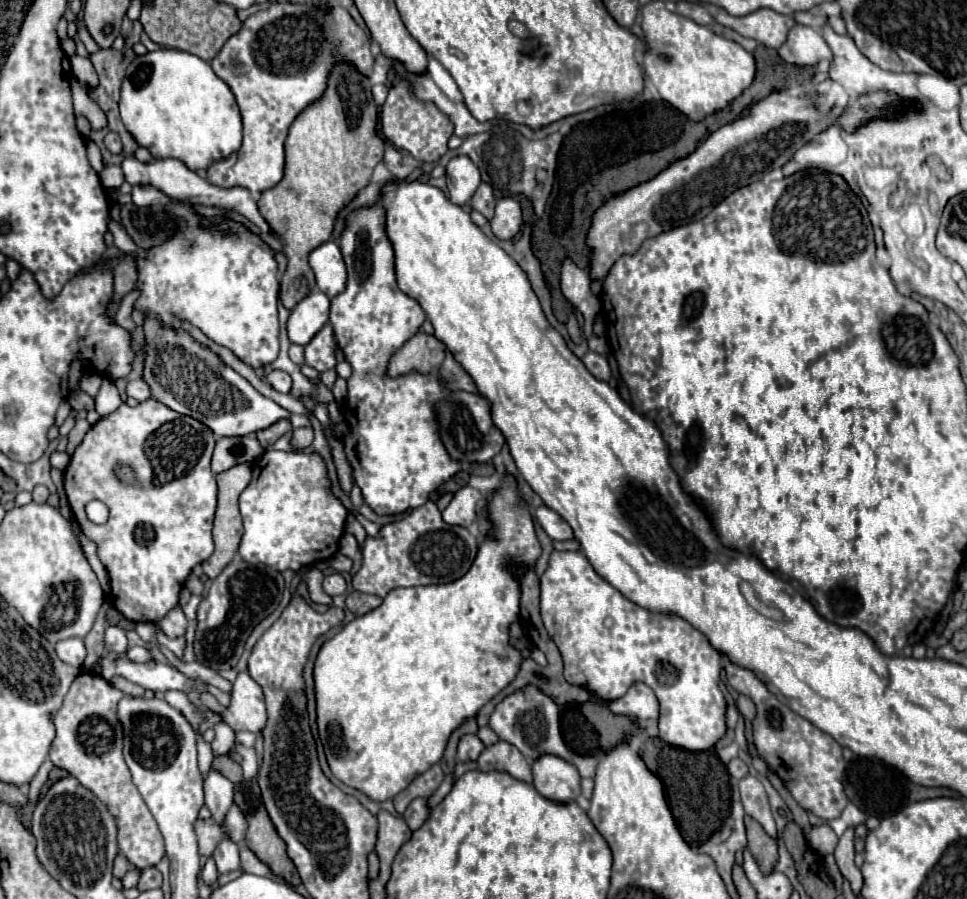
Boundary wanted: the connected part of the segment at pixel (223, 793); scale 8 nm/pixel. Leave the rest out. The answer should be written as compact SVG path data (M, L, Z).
M210 769L208 777L204 779L204 795L206 795L206 805L218 823L232 807L234 783L230 779L226 779L220 771Z

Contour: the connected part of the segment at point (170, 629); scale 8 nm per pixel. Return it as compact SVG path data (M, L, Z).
M174 607L166 617L162 617L158 621L158 625L170 639L176 639L176 637L182 637L186 633L188 621L186 621L186 615L182 613L182 609Z

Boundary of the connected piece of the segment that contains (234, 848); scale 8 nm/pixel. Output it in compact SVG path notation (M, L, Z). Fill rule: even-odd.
M228 833L220 839L220 843L214 851L214 859L216 859L216 865L218 865L218 873L230 873L230 871L236 871L240 867L238 845L230 839Z

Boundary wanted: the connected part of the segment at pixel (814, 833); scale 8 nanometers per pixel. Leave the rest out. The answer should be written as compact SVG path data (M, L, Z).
M830 825L812 827L810 833L808 833L808 837L810 837L810 845L812 845L816 851L820 851L822 855L830 855L830 853L834 851L836 841L838 841L838 837L836 837L836 833L832 831Z

